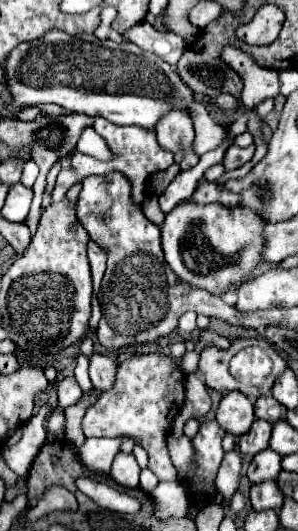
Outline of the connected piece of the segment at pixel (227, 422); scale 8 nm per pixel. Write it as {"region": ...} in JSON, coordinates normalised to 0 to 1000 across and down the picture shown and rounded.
{"region":[[[772,736],[738,755],[738,766],[725,774],[725,793],[758,815],[819,819],[852,793],[846,755],[805,736]]]}

